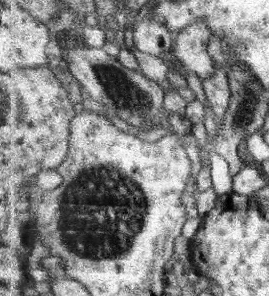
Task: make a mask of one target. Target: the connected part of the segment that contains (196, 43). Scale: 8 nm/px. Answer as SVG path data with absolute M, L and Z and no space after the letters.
M203 20L175 34L175 43L171 51L179 64L179 70L194 72L201 80L211 78L217 72L215 61L207 54L207 44L211 36L213 32Z

